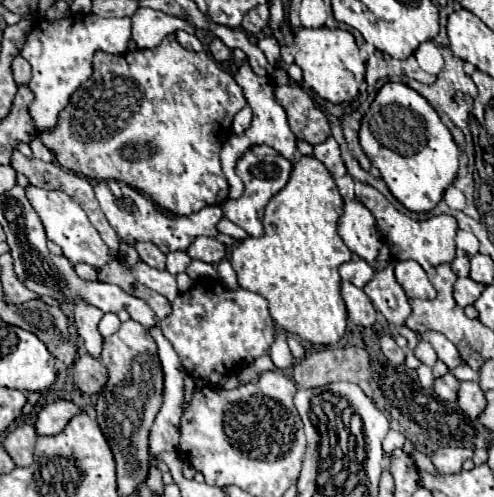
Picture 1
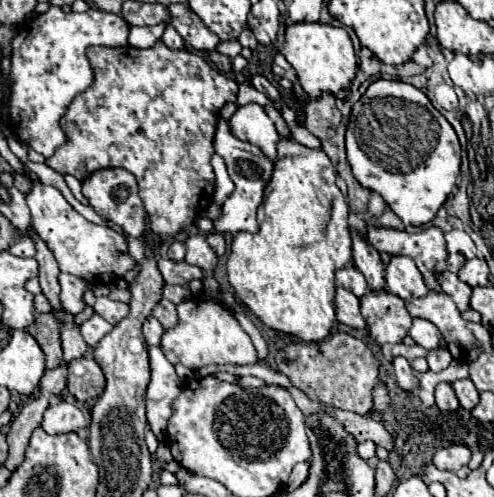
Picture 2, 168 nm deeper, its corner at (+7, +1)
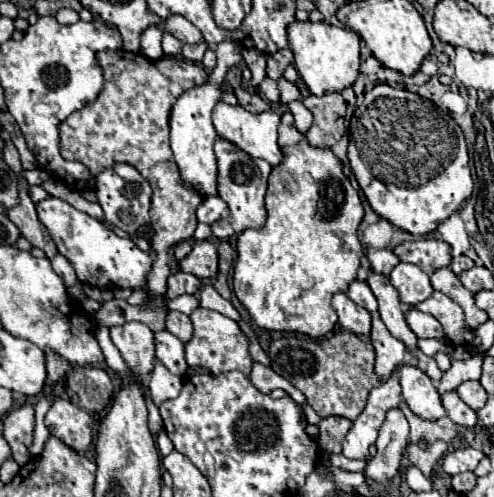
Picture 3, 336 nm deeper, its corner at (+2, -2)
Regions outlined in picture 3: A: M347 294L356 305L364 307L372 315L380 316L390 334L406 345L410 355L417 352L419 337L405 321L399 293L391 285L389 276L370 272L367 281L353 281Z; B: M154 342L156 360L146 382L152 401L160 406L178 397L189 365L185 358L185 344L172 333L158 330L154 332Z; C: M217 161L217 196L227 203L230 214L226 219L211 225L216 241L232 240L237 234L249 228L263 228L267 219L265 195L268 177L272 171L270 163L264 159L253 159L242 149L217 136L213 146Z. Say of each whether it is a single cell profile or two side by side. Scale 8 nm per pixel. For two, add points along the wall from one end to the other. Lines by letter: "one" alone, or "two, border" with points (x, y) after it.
A: two, border (367, 281), (378, 305), (376, 314)
B: two, border (156, 359), (173, 374), (177, 374), (182, 378)
C: one

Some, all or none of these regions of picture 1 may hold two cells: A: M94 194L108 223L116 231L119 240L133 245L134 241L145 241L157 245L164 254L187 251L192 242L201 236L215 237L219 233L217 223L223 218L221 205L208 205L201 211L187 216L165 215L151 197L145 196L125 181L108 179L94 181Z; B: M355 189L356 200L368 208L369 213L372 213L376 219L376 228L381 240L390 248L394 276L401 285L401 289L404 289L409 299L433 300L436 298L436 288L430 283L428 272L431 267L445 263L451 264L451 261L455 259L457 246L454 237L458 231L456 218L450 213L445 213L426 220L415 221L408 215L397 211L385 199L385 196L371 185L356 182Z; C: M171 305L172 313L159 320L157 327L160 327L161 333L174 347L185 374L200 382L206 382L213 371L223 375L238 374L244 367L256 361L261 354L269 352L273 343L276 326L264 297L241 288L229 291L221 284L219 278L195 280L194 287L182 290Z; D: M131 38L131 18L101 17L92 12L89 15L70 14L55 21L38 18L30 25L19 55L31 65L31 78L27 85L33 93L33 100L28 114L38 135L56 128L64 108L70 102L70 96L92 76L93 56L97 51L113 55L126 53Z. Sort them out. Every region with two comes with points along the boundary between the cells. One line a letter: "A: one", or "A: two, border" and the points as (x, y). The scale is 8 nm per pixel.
A: one
B: two, border (393, 261), (413, 259), (427, 272)
C: one
D: one

